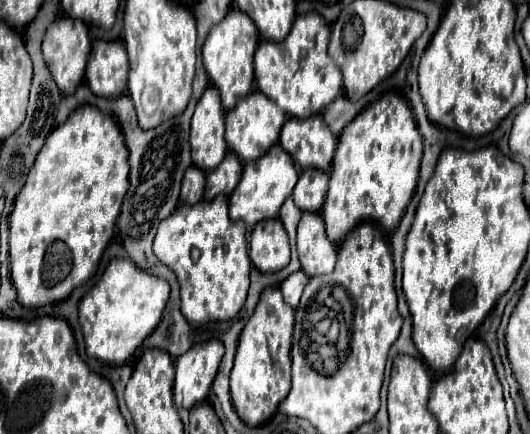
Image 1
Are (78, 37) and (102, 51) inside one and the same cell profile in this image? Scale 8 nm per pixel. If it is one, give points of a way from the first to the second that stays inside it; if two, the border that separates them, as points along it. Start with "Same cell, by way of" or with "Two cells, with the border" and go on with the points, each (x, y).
Two cells, with the border (84, 82), (84, 74), (86, 71), (86, 66), (88, 65), (88, 60), (90, 57), (93, 41)

